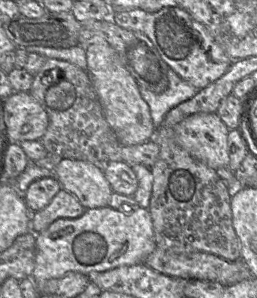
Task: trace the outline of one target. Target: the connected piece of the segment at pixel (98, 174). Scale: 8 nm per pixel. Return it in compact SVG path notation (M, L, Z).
M62 159L55 161L52 168L62 188L74 195L85 209L108 206L113 190L102 165Z

